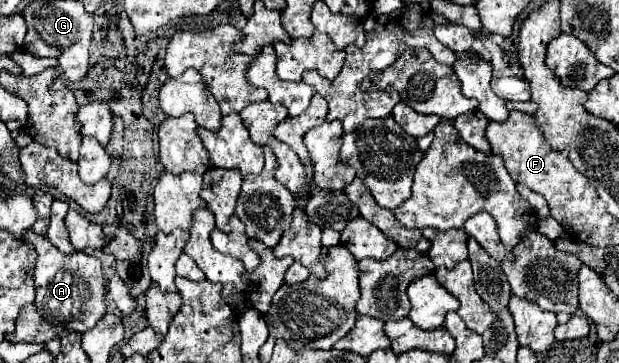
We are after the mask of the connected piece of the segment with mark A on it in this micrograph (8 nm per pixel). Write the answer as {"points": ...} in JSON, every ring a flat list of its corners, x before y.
{"points":[[31,229,23,235,29,243,35,245,37,251,37,265,35,265,35,307,43,315,45,321,51,325,69,327,75,333,89,331,107,311,107,289,105,277,101,271,101,261,93,255,75,251,73,255,61,255,57,247,51,247,45,235,37,235]]}

